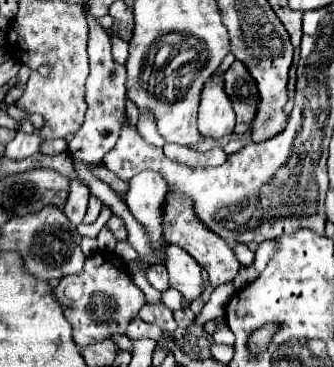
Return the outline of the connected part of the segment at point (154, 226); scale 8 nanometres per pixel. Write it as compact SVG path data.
M140 171L128 181L126 205L130 213L144 225L154 247L162 247L162 201L166 201L166 179L156 171Z

